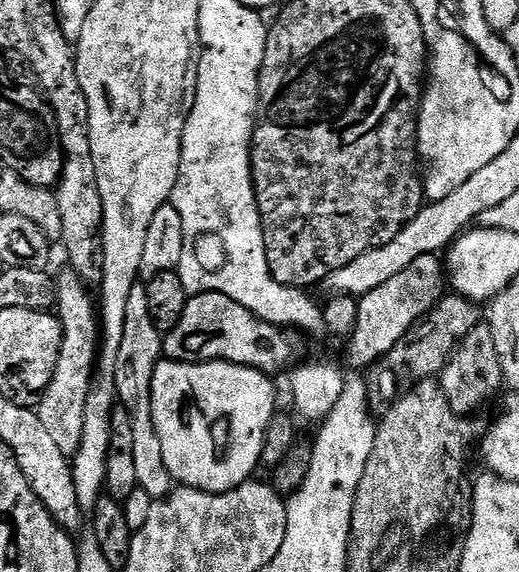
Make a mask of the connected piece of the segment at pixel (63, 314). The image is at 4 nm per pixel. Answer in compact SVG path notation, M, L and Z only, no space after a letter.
M66 272L58 276L56 290L57 317L63 329L63 339L52 379L40 398L41 407L37 409L38 414L49 423L69 413L76 417L82 416L99 351L101 331L94 300L92 303L87 293L89 291L81 287L78 278L72 272Z

